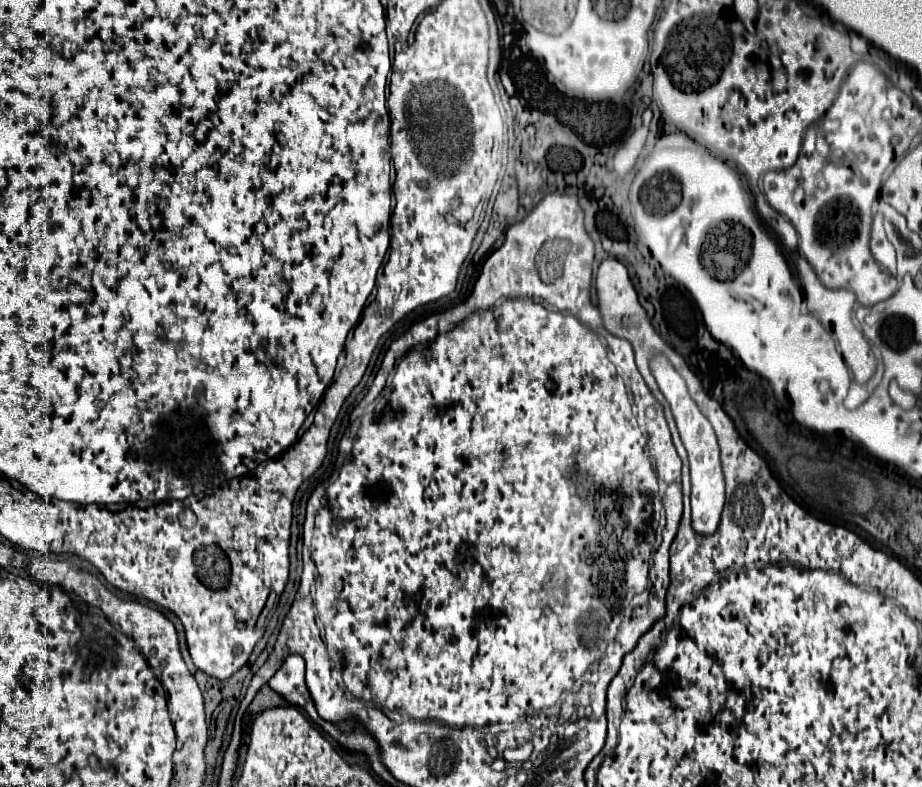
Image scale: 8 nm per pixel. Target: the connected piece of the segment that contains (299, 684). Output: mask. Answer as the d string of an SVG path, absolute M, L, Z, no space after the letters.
M288 655L276 675L268 681L268 685L280 693L288 703L302 707L304 701L310 699L306 681L304 681L304 659L298 655Z

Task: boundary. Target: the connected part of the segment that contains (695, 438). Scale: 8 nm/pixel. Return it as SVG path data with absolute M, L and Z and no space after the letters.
M662 355L652 359L652 375L656 377L662 395L670 403L674 421L676 421L680 437L682 437L682 443L688 451L690 481L692 481L692 493L690 493L692 527L698 533L710 535L716 531L716 527L720 523L720 513L724 507L724 475L722 475L722 467L720 467L720 449L716 443L714 429L710 425L710 421L706 421L706 417L700 413L698 405L694 405L694 401L690 399L686 383L682 381L682 377L676 373L676 369Z

